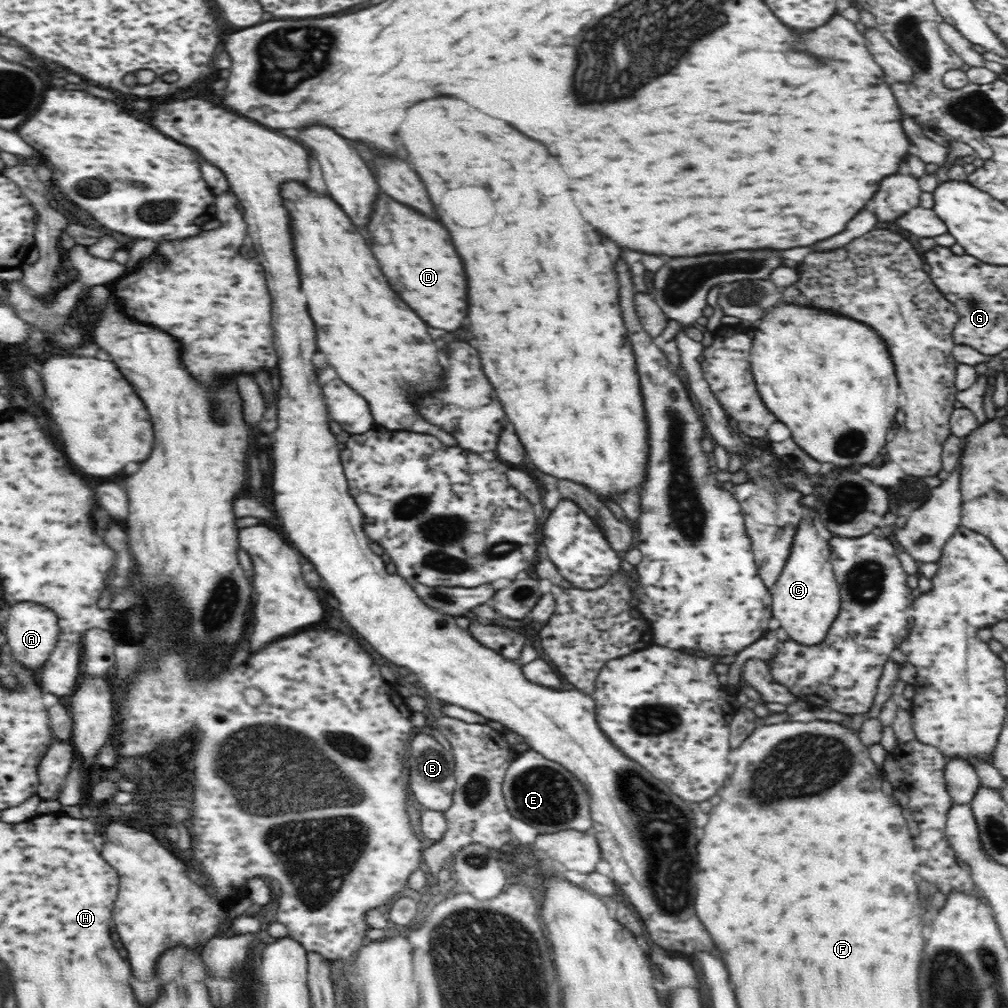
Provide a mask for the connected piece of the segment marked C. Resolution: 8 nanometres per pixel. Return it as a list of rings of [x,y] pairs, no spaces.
[[[804,518],[804,524],[797,528],[794,542],[791,546],[791,554],[776,581],[776,584],[769,589],[772,595],[772,613],[773,621],[776,626],[782,626],[788,636],[792,636],[791,640],[797,644],[816,646],[823,642],[824,637],[831,627],[832,622],[838,617],[841,605],[841,596],[839,586],[833,573],[833,566],[829,552],[829,539],[820,535],[818,527],[812,523],[812,518]]]

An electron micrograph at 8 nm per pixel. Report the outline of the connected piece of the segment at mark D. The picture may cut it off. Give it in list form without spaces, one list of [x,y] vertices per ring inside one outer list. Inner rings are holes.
[[[380,194],[376,212],[370,222],[370,232],[374,238],[374,254],[382,266],[382,272],[386,274],[390,286],[402,300],[408,302],[408,306],[432,328],[440,328],[444,332],[456,332],[464,326],[464,310],[468,310],[468,294],[464,294],[464,266],[460,266],[460,256],[456,250],[452,250],[452,242],[448,242],[448,230],[440,226],[438,222],[432,222],[418,212],[398,204],[386,194]]]

